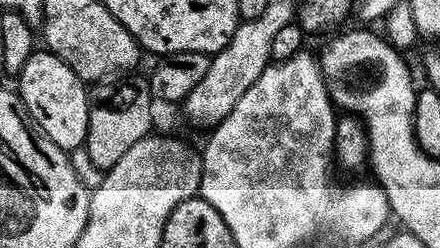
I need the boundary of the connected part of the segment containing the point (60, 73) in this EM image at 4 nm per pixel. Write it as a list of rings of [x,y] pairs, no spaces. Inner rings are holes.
[[[36,51],[29,55],[25,67],[17,74],[17,92],[23,101],[23,108],[34,119],[57,147],[65,150],[81,148],[87,144],[89,111],[92,102],[89,100],[88,86],[57,55],[46,51]]]

